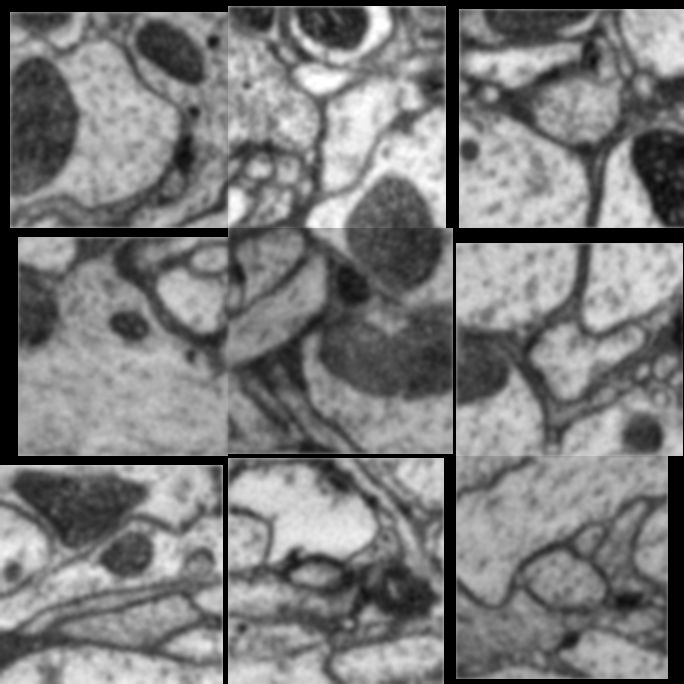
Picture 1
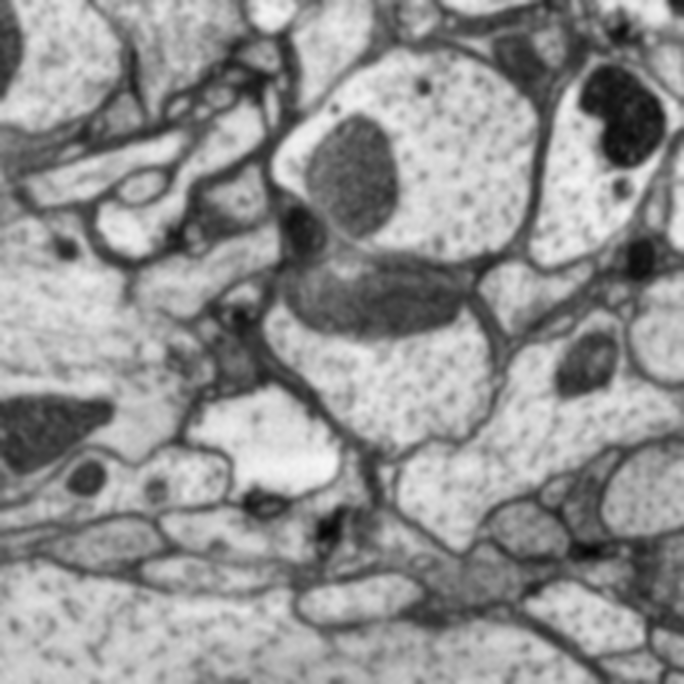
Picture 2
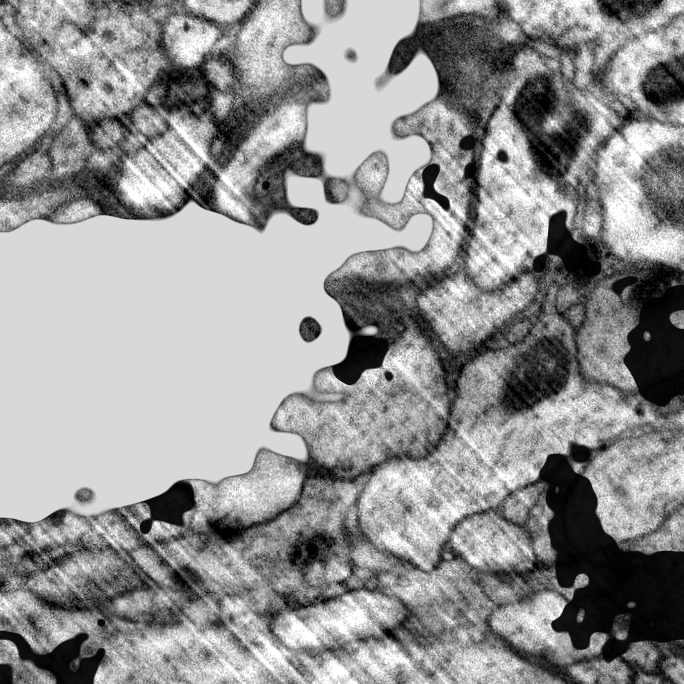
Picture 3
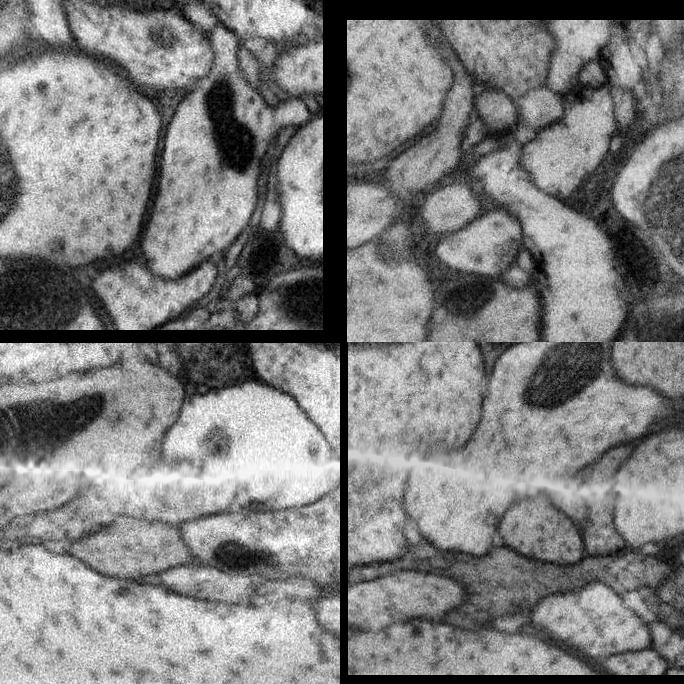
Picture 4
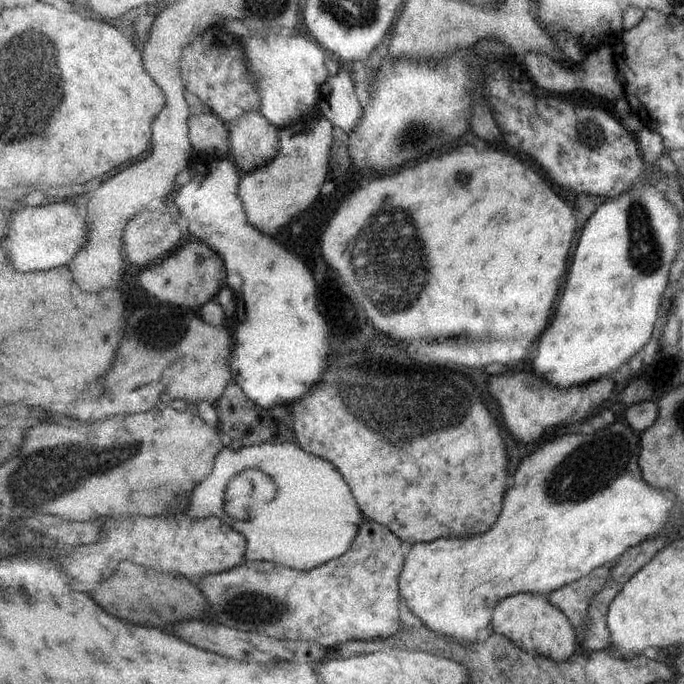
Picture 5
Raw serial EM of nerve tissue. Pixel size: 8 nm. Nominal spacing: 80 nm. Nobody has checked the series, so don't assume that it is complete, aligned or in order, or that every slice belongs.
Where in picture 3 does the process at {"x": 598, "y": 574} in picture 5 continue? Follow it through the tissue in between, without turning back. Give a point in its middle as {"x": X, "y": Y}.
{"x": 518, "y": 509}

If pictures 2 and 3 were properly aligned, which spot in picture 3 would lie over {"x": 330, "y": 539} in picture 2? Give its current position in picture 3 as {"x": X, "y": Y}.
{"x": 297, "y": 559}

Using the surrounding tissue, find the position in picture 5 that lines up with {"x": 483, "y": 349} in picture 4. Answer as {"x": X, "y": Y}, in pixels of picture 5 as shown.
{"x": 514, "y": 438}

